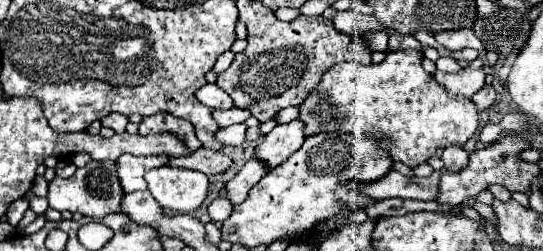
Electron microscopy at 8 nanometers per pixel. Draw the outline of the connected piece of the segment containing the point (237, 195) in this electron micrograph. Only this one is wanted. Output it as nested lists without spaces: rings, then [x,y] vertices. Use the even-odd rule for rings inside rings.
[[[253,156],[249,162],[245,162],[245,166],[225,184],[229,202],[231,202],[233,206],[245,202],[249,190],[251,190],[251,188],[255,186],[255,182],[257,182],[261,176],[265,176],[265,174],[267,174],[267,166],[265,166],[261,160],[257,160],[255,156]]]

